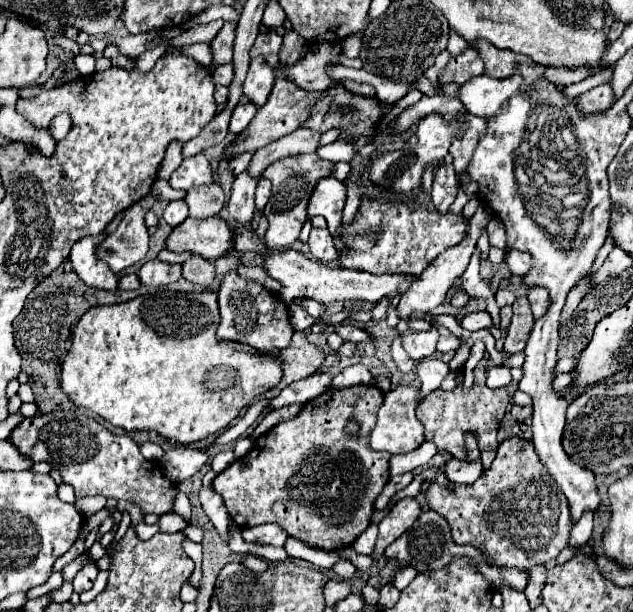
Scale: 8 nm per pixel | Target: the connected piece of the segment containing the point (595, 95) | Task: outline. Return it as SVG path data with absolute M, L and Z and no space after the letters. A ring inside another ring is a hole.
M609 83L593 87L591 91L577 97L577 107L583 113L599 113L609 109L611 105L613 105L613 91Z

